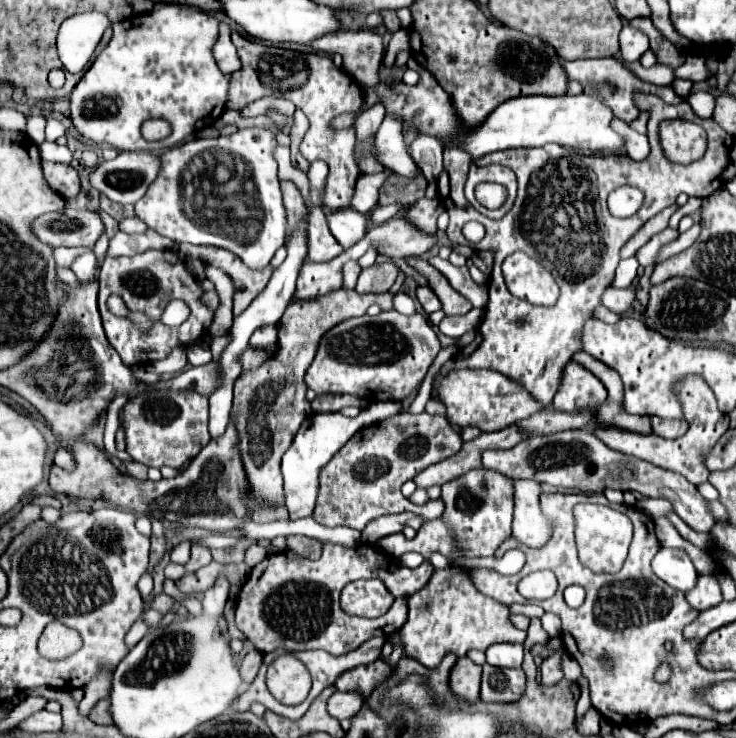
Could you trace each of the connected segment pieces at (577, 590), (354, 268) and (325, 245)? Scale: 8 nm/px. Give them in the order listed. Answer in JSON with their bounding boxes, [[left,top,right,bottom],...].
[[565,586,585,608],[343,262,361,290],[309,206,343,262]]

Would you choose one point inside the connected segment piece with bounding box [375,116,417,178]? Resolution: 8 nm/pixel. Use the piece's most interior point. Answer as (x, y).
(389, 144)

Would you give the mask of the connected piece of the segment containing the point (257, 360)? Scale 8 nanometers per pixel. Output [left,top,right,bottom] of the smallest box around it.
[239,346,275,370]

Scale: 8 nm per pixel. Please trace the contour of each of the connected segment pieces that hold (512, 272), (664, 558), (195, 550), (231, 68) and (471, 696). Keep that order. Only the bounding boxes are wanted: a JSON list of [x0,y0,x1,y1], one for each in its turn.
[[503,252,559,306],[653,548,699,592],[185,544,213,572],[213,22,241,76],[449,656,481,702]]

